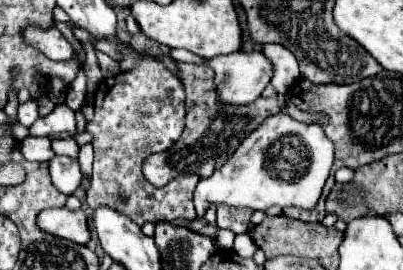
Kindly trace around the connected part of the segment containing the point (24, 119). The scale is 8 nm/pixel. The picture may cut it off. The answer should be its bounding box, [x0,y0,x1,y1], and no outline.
[19,100,39,126]

